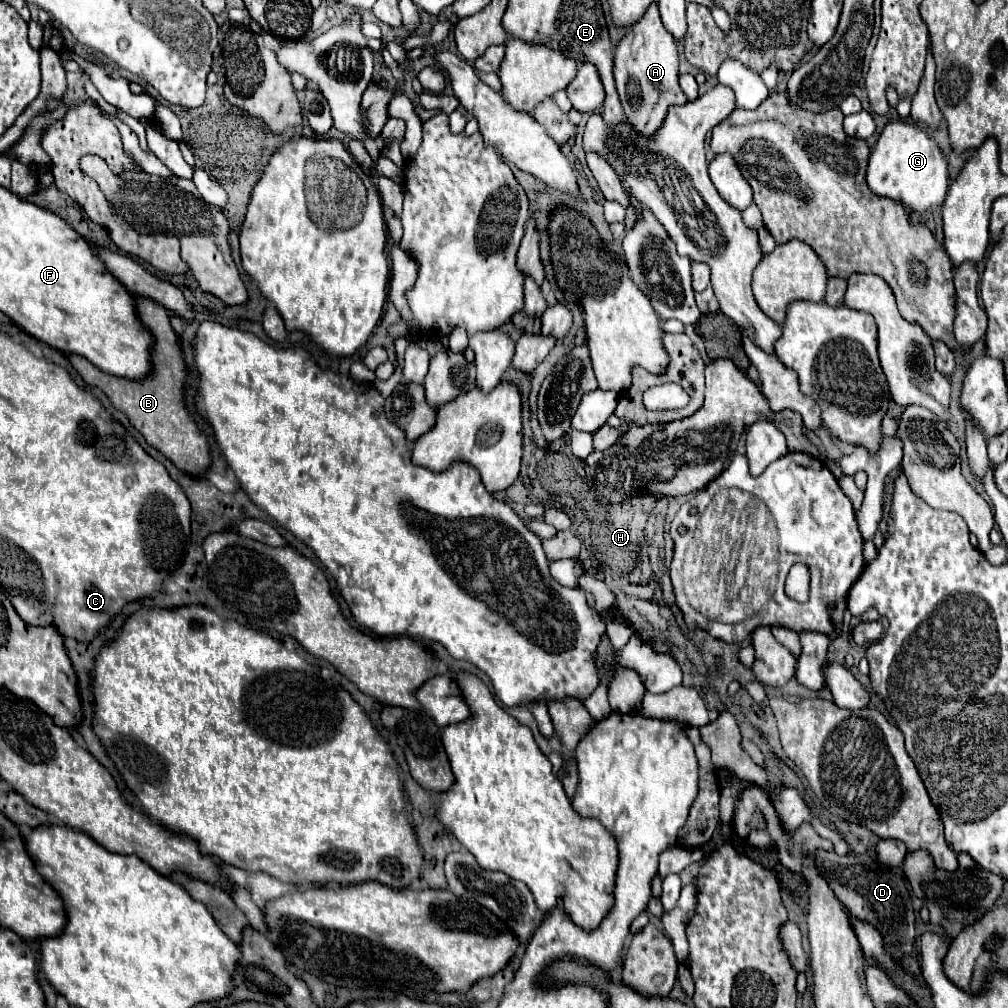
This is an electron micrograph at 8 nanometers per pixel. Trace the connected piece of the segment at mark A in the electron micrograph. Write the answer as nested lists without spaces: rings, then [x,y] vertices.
[[[652,4],[646,14],[632,26],[616,52],[614,52],[614,78],[618,96],[624,108],[626,122],[640,136],[654,136],[666,118],[670,104],[686,104],[688,98],[678,86],[678,48],[666,28],[660,24],[656,4]]]

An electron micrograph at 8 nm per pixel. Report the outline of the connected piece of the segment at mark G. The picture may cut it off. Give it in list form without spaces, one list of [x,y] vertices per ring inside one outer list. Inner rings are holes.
[[[892,120],[880,132],[878,142],[870,154],[866,182],[874,194],[898,200],[910,210],[926,212],[934,206],[942,206],[946,198],[948,164],[940,146],[918,124]]]

